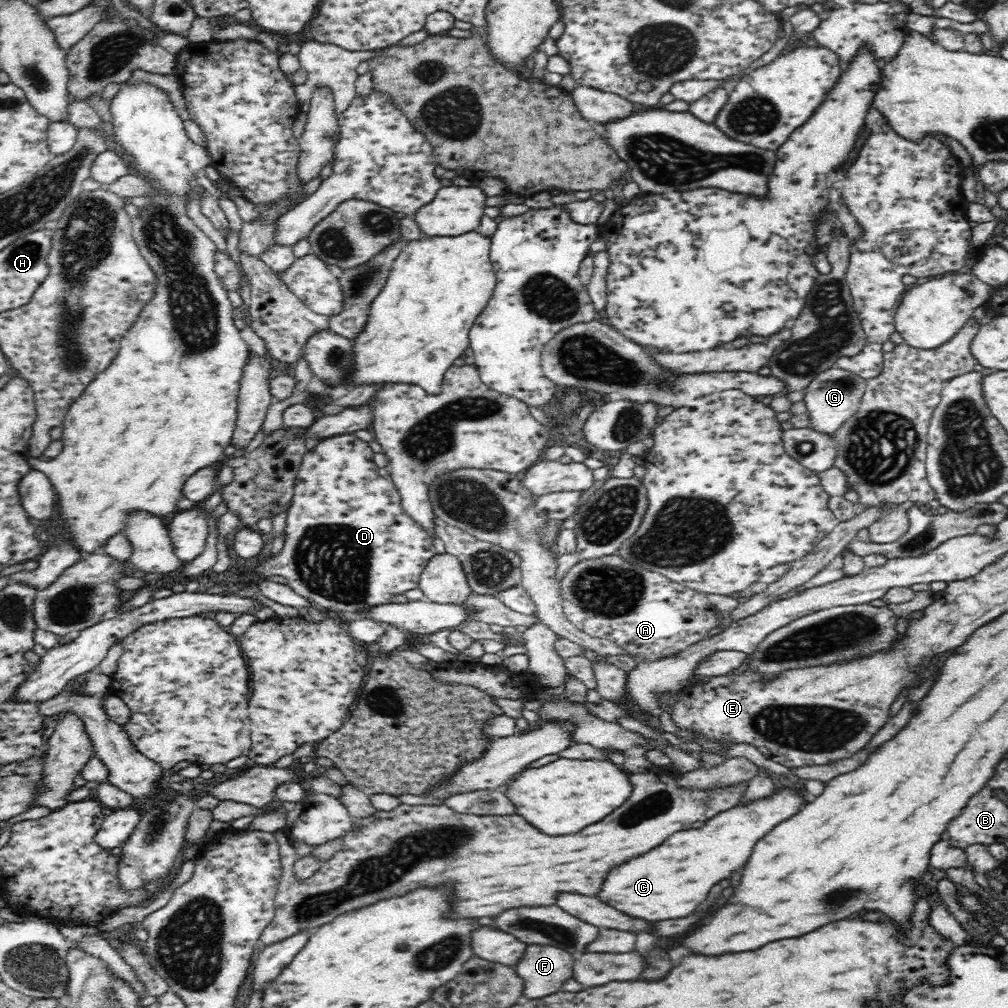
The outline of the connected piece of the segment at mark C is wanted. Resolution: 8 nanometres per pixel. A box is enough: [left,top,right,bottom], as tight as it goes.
[597,784,809,922]

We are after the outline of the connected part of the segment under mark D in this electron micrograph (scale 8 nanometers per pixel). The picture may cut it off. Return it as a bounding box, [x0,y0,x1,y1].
[253,433,437,616]

